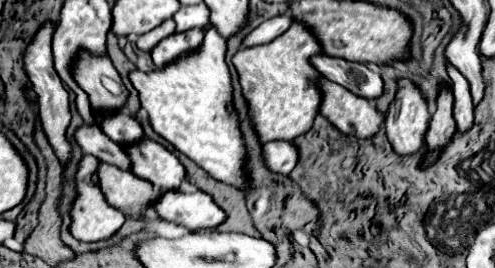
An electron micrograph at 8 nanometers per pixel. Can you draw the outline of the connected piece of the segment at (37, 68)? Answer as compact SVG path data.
M45 24L33 38L33 44L29 46L29 52L25 52L25 70L29 72L29 80L33 84L33 90L37 94L37 104L39 104L39 118L45 128L45 134L49 138L51 148L55 150L59 162L67 166L71 162L71 142L67 140L67 126L71 124L71 110L69 110L69 94L63 88L61 78L57 76L53 68L53 56L51 56L51 36L53 36L53 24Z

